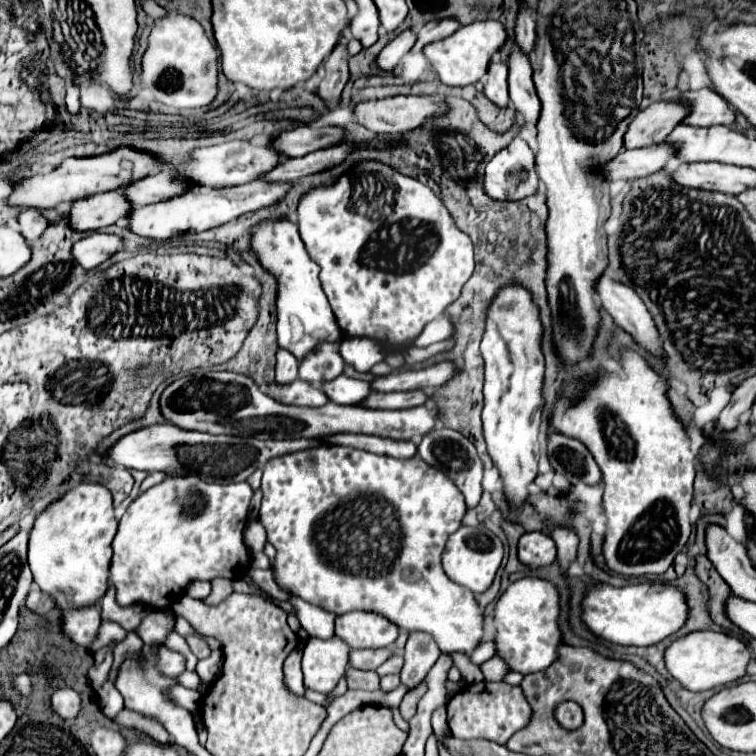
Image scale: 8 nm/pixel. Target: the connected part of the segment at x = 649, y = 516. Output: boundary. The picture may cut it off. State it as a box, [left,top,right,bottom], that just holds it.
[553,351,695,577]

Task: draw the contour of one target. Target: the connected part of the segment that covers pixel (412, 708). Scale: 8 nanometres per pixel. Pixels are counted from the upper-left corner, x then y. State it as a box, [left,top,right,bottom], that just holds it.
[399,683,427,721]

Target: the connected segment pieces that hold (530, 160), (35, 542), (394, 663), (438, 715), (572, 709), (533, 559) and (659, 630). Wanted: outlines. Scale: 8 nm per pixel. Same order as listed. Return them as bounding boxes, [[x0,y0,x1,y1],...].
[[485,137,539,201],[29,483,117,609],[375,653,401,677],[431,707,449,733],[555,701,583,731],[519,533,557,567],[581,583,687,645]]

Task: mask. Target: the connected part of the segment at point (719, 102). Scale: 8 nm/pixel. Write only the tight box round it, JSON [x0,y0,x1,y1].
[679,89,735,127]

